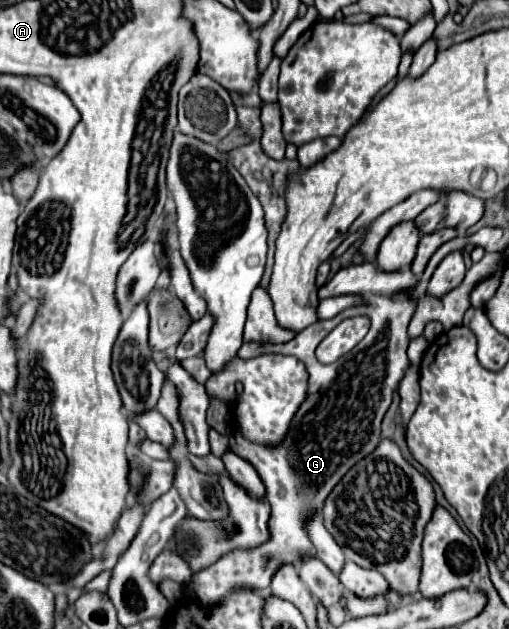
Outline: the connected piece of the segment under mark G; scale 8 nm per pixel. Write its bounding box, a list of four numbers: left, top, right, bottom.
[187,295,416,606]

